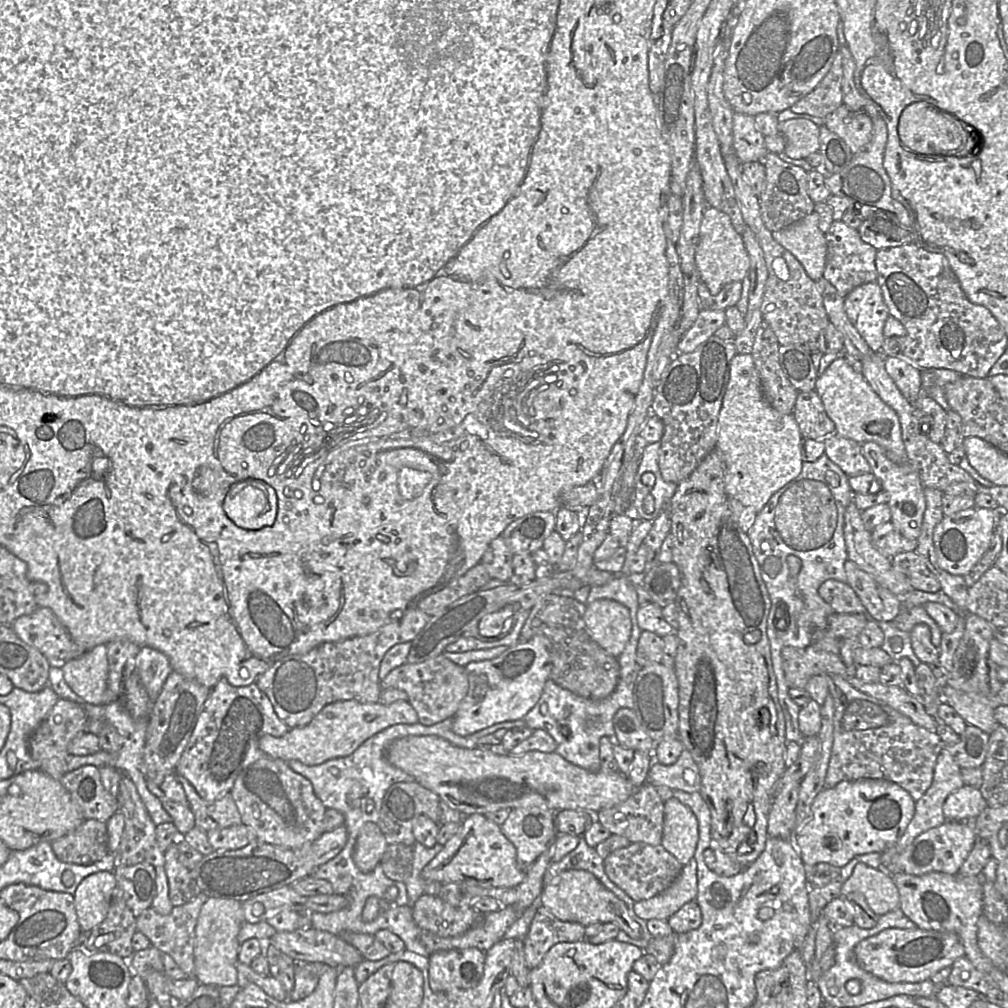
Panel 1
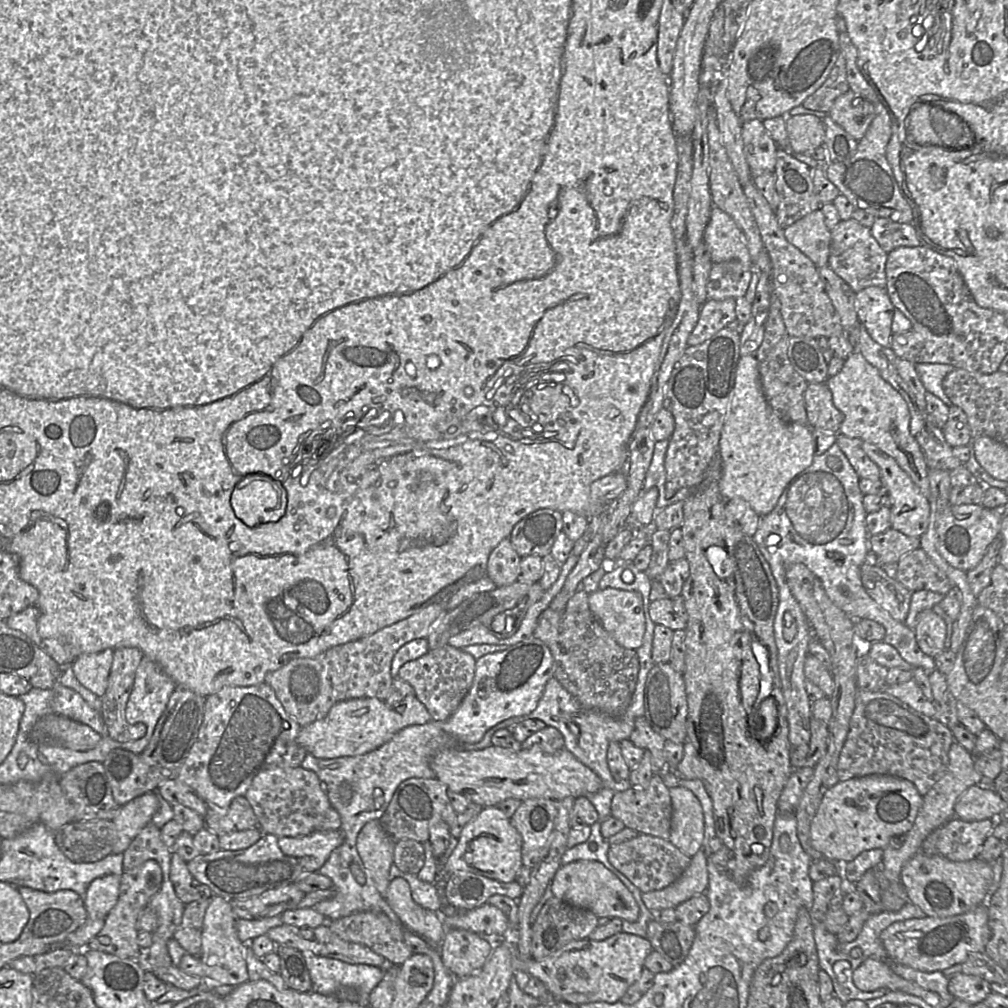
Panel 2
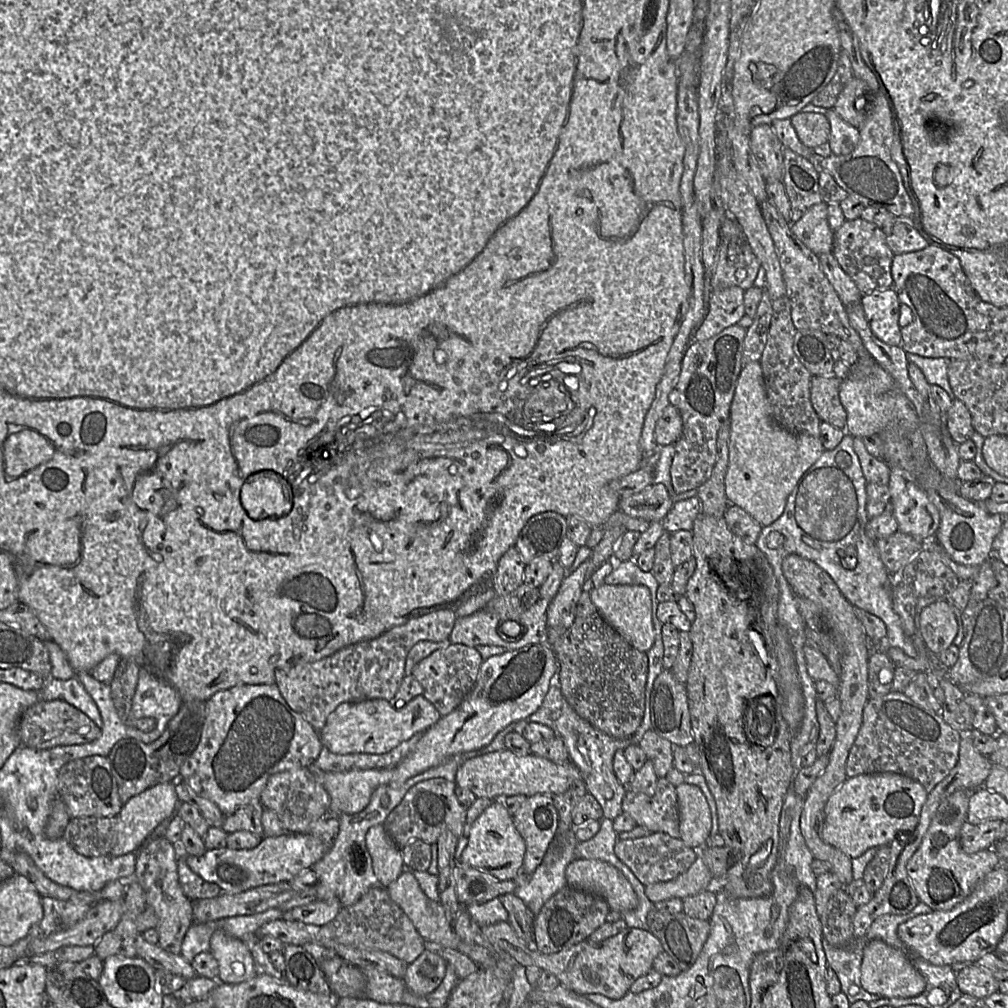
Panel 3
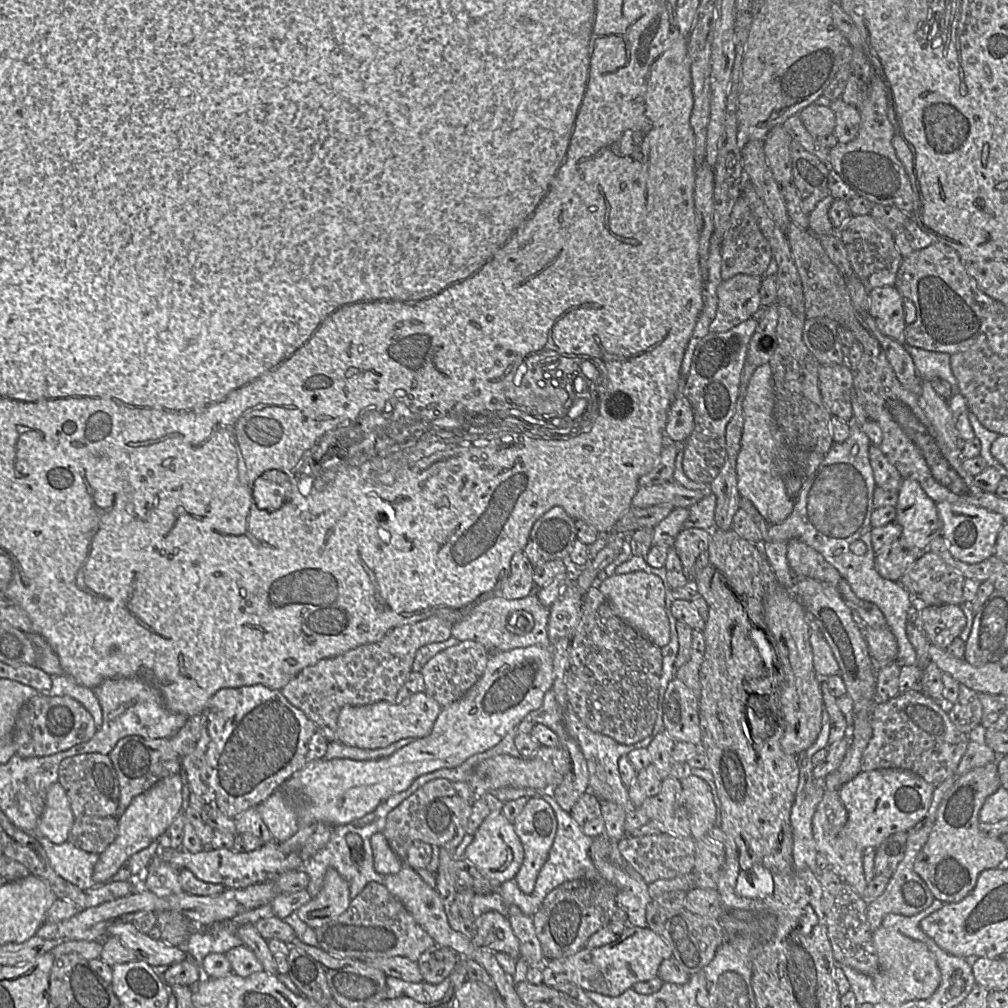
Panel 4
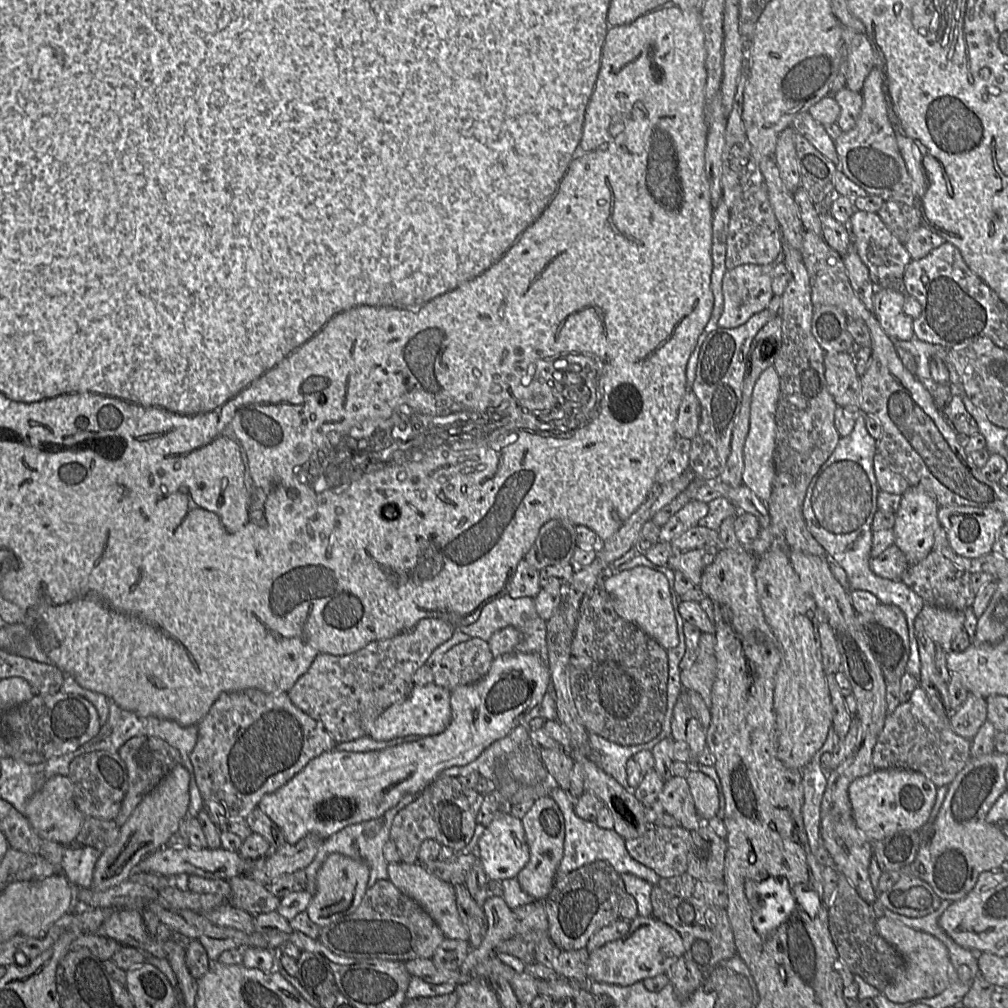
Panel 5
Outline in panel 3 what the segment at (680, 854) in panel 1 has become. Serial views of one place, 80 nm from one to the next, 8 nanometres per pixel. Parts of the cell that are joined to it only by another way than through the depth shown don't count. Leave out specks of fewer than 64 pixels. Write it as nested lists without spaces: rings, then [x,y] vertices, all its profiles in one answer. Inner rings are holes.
[[[692,784],[676,786],[679,838],[693,849],[701,849],[712,827],[710,807],[701,789]]]

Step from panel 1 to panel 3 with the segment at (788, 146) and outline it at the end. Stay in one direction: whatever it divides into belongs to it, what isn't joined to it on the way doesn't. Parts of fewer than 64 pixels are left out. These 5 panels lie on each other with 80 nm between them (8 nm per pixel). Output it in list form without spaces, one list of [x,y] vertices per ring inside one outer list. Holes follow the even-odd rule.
[[[801,111],[792,116],[790,121],[799,140],[806,147],[814,149],[828,142],[830,123],[825,115]]]

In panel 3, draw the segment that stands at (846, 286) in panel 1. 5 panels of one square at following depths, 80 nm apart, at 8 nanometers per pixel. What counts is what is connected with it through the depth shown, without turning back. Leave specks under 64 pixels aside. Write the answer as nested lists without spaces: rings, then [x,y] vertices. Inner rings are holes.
[[[862,218],[845,220],[834,232],[831,253],[841,268],[855,282],[862,295],[875,289],[888,289],[893,286],[891,265],[894,253],[886,243],[886,235],[882,228]]]

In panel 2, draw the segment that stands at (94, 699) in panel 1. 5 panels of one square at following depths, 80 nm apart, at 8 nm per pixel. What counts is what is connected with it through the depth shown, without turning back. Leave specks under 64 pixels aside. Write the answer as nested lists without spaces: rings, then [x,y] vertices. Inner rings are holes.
[[[113,649],[82,654],[70,665],[78,682],[99,697],[105,694],[113,661]]]

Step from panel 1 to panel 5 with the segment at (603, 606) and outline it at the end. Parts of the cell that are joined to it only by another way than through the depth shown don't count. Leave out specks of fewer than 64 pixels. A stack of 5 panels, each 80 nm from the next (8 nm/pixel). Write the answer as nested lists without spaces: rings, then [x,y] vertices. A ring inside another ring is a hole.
[[[637,566],[605,578],[603,587],[612,600],[614,610],[621,618],[637,625],[667,650],[679,644],[680,637],[670,584],[663,573],[646,566]]]

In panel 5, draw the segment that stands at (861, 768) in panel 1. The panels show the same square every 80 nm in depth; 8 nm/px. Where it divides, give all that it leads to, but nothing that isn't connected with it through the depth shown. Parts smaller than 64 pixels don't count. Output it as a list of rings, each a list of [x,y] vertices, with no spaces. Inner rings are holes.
[[[918,685],[912,692],[909,701],[900,703],[893,713],[887,714],[873,749],[872,762],[876,770],[898,768],[920,772],[939,788],[953,782],[956,775],[970,760],[970,748],[971,740],[963,738],[953,731],[949,717],[941,717],[934,711],[927,693]]]

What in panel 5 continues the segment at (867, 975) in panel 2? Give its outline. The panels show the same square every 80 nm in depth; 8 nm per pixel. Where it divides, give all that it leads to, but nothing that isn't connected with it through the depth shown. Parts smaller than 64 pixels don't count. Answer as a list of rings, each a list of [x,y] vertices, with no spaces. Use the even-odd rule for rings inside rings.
[[[887,916],[877,919],[876,930],[903,957],[904,964],[881,994],[895,1003],[906,1003],[922,998],[933,998],[947,989],[955,980],[956,972],[946,945],[935,936],[910,928]]]

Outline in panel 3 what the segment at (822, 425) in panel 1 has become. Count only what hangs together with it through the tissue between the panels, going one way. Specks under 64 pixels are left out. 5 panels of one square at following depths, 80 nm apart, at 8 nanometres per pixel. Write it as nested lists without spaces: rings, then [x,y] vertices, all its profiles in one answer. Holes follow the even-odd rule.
[[[812,376],[810,400],[822,422],[845,429],[847,412],[839,397],[843,379],[832,376]]]

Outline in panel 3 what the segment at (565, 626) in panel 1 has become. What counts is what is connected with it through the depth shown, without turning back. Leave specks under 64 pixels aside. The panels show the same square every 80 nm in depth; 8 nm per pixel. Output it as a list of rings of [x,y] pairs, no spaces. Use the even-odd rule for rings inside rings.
[[[583,590],[576,606],[575,619],[562,637],[551,645],[557,664],[557,682],[561,691],[576,713],[594,728],[616,739],[626,739],[640,726],[646,707],[648,657],[629,644],[600,615],[593,604],[590,591]]]

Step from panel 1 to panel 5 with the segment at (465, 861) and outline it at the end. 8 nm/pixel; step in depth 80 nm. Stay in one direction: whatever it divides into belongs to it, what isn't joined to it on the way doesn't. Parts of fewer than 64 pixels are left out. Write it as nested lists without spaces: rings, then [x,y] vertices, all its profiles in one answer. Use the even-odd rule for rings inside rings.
[[[504,814],[494,819],[485,827],[474,852],[471,854],[475,854],[481,861],[490,881],[503,881],[516,878],[530,858],[529,846],[521,819],[511,814]]]

